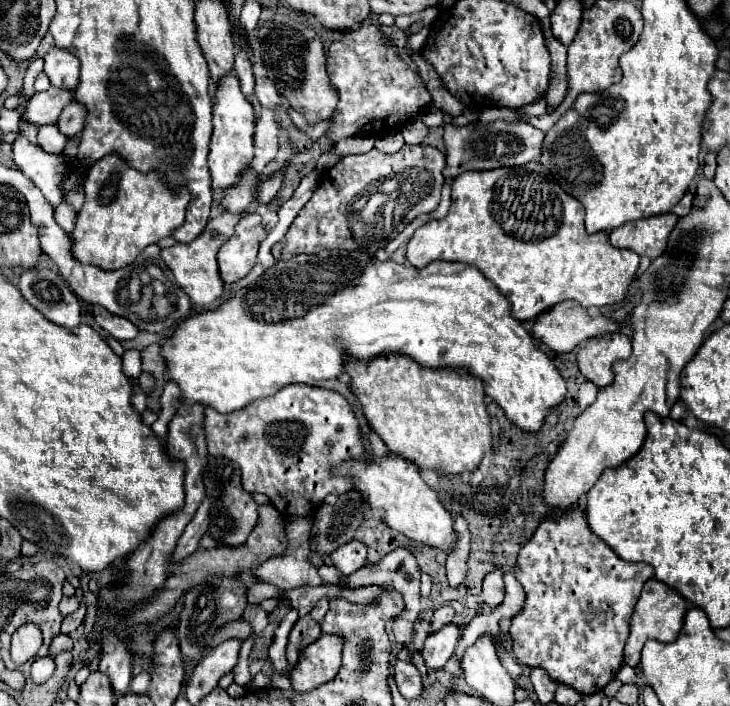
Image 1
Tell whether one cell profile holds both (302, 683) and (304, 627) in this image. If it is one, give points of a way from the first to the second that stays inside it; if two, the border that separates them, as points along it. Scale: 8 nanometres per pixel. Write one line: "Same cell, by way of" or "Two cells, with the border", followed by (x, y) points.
Two cells, with the border (291, 668), (298, 664), (302, 649), (316, 642), (322, 633)

